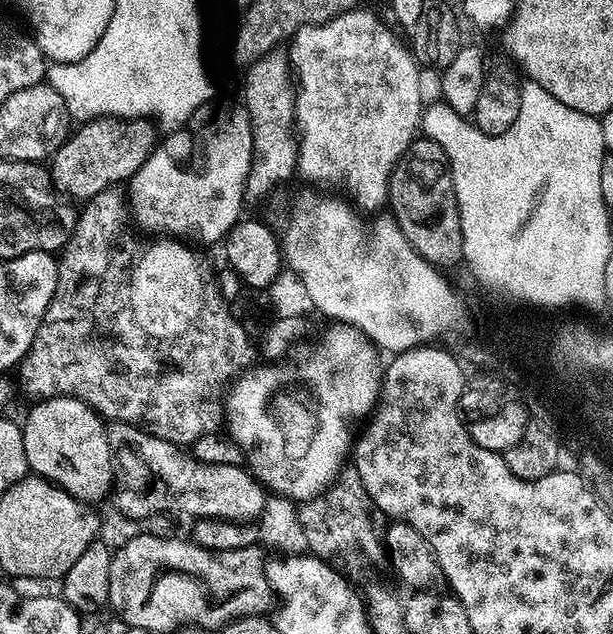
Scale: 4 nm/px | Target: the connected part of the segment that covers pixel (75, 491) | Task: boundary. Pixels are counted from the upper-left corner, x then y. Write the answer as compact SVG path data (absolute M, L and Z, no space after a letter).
M43 398L32 403L25 422L21 426L23 432L23 452L27 452L27 464L34 475L46 478L54 486L60 486L73 498L86 504L101 504L110 497L115 486L115 450L111 438L105 435L106 423L100 414L79 401L78 398Z

